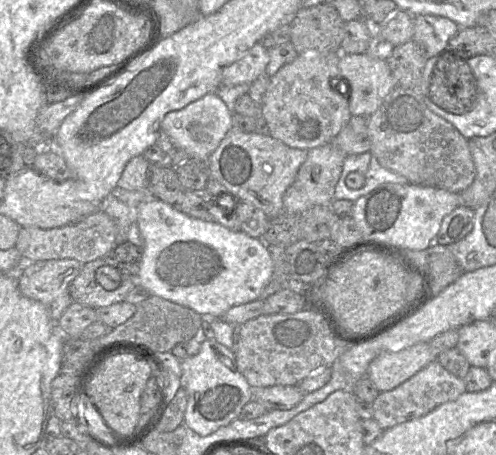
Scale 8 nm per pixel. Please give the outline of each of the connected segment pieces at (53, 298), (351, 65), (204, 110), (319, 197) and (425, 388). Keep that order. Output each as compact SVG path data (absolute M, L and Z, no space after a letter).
M72 258L35 261L18 279L19 291L41 302L50 318L58 323L72 303L69 287L84 263Z
M340 53L340 74L349 86L349 110L354 116L369 117L396 87L386 60L366 53Z
M215 92L207 93L180 110L168 112L162 119L161 130L167 133L190 158L206 161L233 127L232 115L233 113Z
M332 143L308 150L307 158L298 170L294 185L308 197L312 205L331 205L346 155Z
M434 360L398 387L380 392L372 403L373 419L383 430L388 430L398 424L425 416L438 406L456 400L464 392L465 380L451 374L438 360Z

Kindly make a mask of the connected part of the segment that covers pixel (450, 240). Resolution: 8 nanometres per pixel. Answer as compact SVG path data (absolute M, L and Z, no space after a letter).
M459 206L443 218L434 243L443 246L456 243L472 231L473 224L474 210L467 206Z

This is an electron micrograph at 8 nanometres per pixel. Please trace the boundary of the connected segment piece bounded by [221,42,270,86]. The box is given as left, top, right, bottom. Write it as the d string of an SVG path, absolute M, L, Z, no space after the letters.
M261 42L256 43L241 58L223 69L221 85L251 84L264 75L269 61L269 50Z

